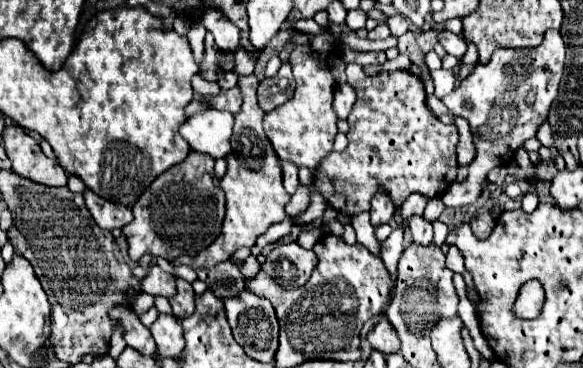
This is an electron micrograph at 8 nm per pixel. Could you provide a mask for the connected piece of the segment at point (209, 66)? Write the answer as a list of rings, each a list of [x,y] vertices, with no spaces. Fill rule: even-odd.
[[[206,32],[204,46],[206,46],[206,54],[204,54],[204,60],[202,60],[202,74],[204,74],[206,80],[216,80],[214,70],[216,70],[216,52],[218,52],[218,48],[216,48],[210,32]]]

